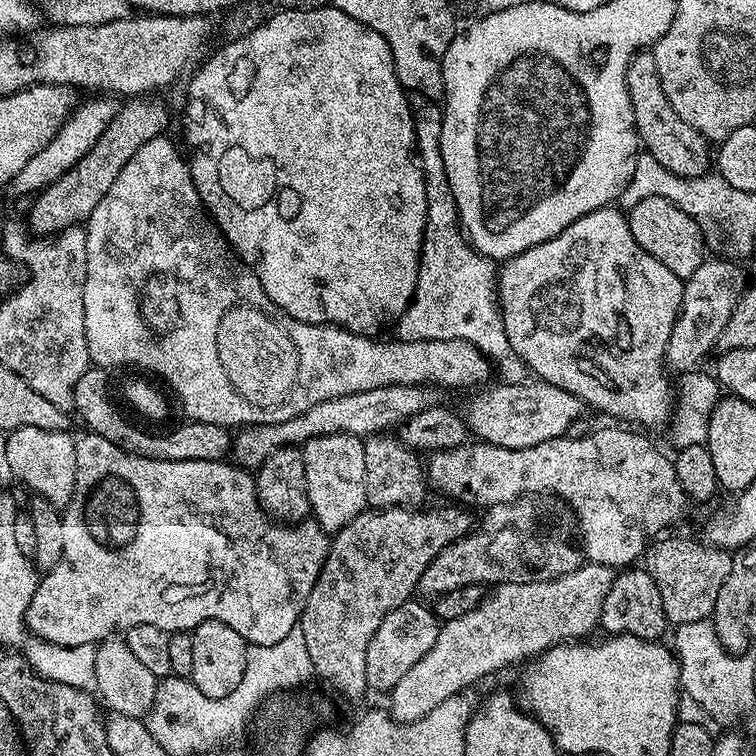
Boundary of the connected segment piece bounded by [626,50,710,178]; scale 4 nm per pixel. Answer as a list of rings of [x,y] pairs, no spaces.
[[[641,50],[632,57],[626,70],[626,86],[634,110],[636,135],[643,151],[658,158],[666,170],[679,176],[691,178],[705,175],[710,168],[710,142],[702,133],[694,130],[690,122],[682,122],[682,118],[678,118],[678,110],[670,106],[658,78],[658,62],[654,62],[651,50]]]

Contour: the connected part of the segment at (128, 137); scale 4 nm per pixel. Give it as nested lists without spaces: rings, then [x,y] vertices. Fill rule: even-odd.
[[[142,95],[125,99],[124,108],[122,104],[116,116],[106,126],[105,132],[94,146],[90,147],[89,152],[53,184],[46,185],[31,201],[32,209],[28,212],[26,224],[37,237],[51,238],[64,228],[80,226],[87,222],[98,202],[102,202],[110,186],[114,186],[118,174],[122,174],[122,166],[126,166],[126,162],[134,158],[134,154],[143,144],[169,131],[167,106],[160,100],[152,99],[156,98]]]

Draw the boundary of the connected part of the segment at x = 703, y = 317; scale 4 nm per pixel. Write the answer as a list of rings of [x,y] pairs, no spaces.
[[[706,258],[702,266],[698,266],[698,270],[694,270],[694,274],[690,274],[684,281],[680,313],[676,315],[676,321],[670,330],[670,342],[664,355],[667,367],[673,373],[693,371],[699,365],[696,363],[707,354],[708,348],[716,348],[718,334],[722,334],[726,322],[730,322],[730,314],[734,314],[734,306],[746,287],[746,275],[738,265],[731,264],[736,262],[728,260]]]

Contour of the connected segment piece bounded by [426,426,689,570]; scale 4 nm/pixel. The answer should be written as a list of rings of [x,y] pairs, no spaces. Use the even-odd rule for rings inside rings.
[[[616,426],[620,428],[600,428],[597,427],[590,435],[582,438],[570,438],[562,435],[554,438],[549,444],[539,444],[538,446],[526,446],[525,448],[518,448],[509,450],[498,446],[497,444],[486,444],[483,442],[465,442],[461,448],[451,448],[445,452],[431,453],[429,462],[426,464],[426,480],[429,485],[434,486],[440,492],[452,492],[453,501],[464,502],[460,500],[467,500],[472,504],[475,500],[488,500],[487,502],[501,502],[506,503],[511,500],[519,500],[521,496],[529,494],[544,494],[548,493],[563,500],[573,512],[576,513],[578,521],[578,536],[582,541],[582,551],[591,563],[604,564],[607,568],[613,570],[624,570],[629,566],[635,565],[637,561],[643,557],[645,548],[648,547],[649,538],[655,537],[657,534],[664,534],[668,527],[679,518],[684,512],[684,504],[689,501],[687,493],[684,492],[682,486],[676,483],[676,469],[670,466],[670,460],[663,456],[650,441],[644,436],[635,436],[632,431],[624,426]]]

